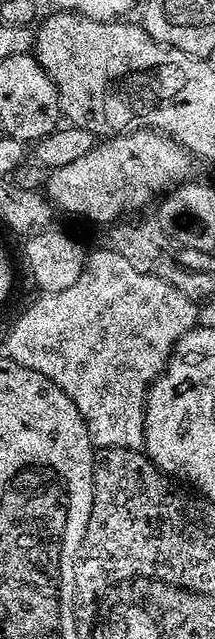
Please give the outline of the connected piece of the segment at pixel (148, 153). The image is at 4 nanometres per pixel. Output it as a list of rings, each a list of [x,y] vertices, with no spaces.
[[[130,129],[102,138],[83,157],[75,157],[71,165],[52,168],[43,191],[58,212],[82,215],[93,223],[109,223],[124,211],[143,206],[153,191],[164,192],[181,177],[176,175],[184,173],[185,158],[187,152],[176,139],[152,129]]]

